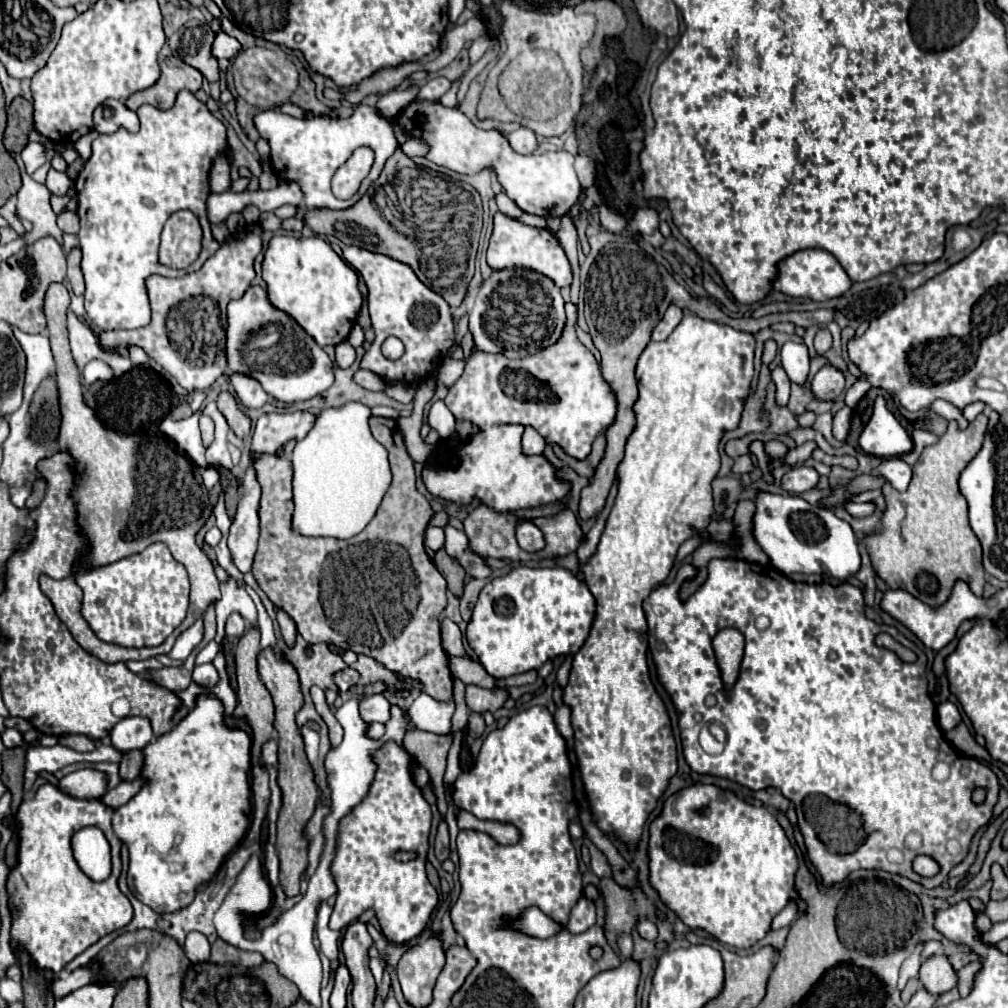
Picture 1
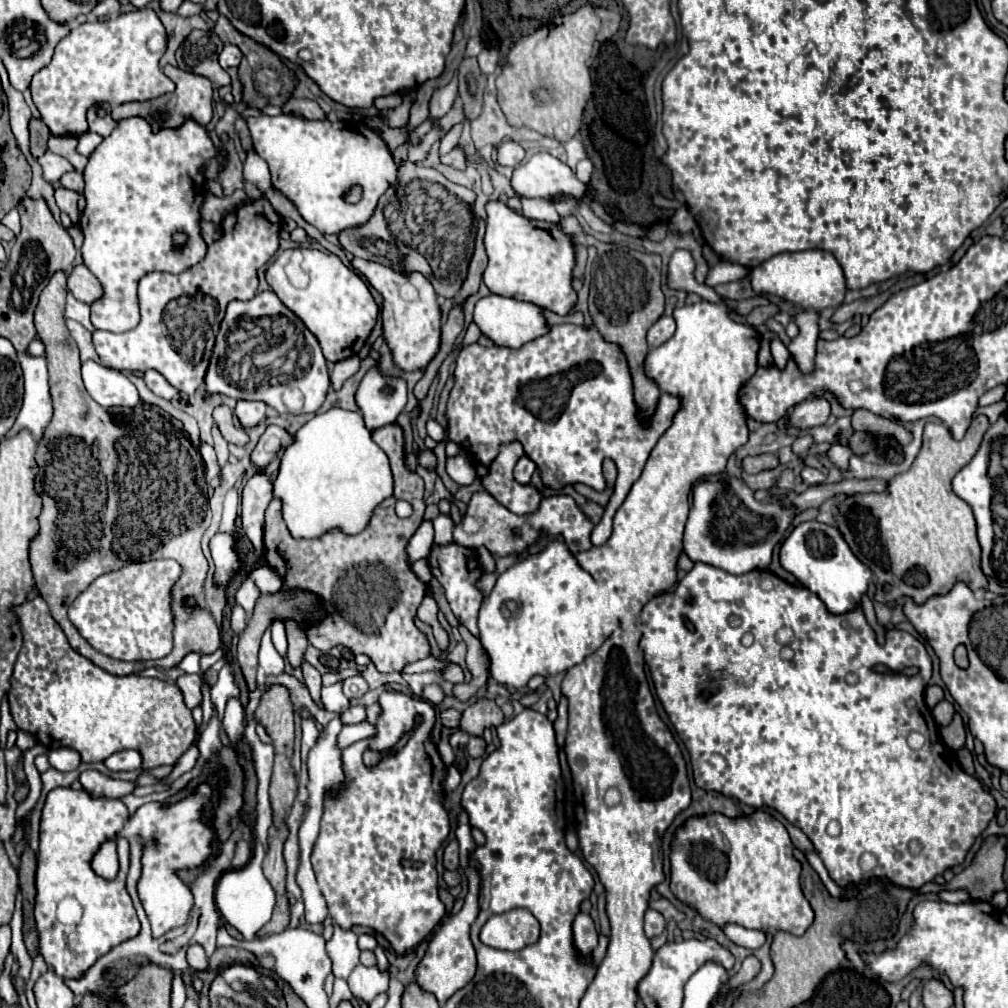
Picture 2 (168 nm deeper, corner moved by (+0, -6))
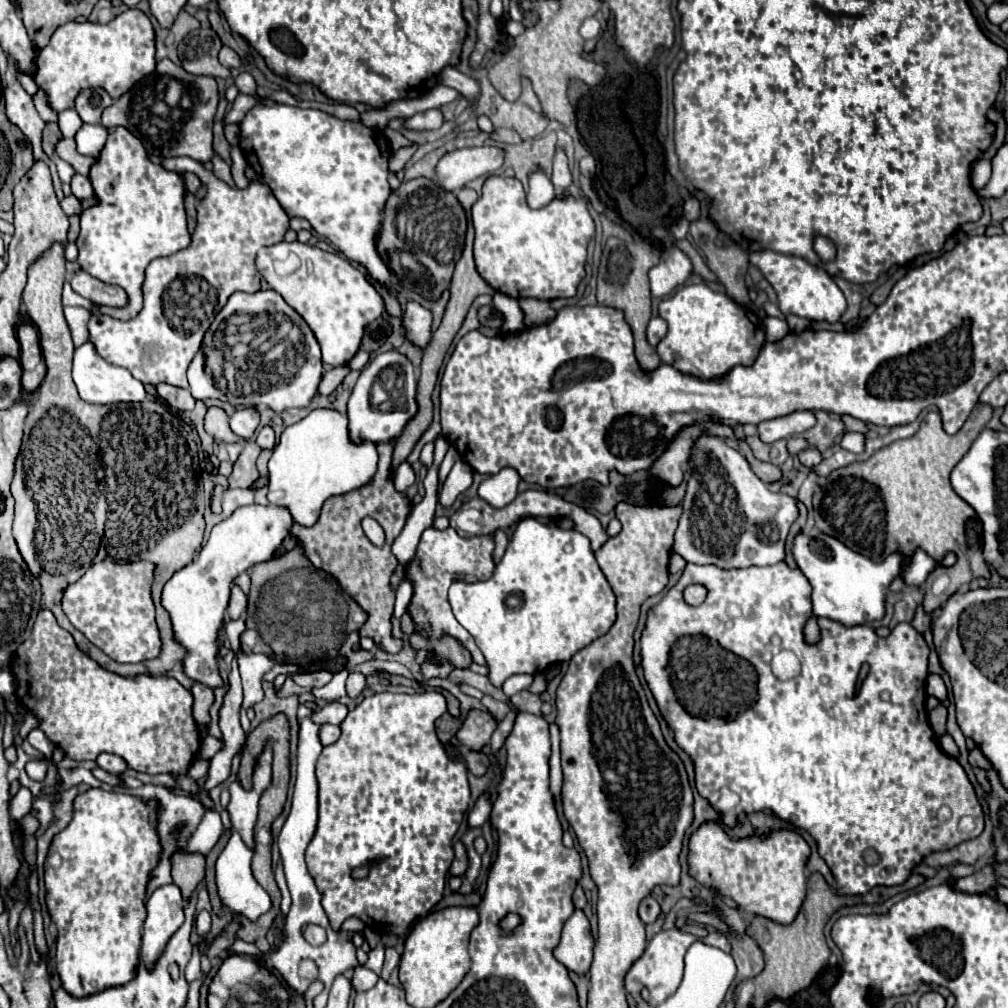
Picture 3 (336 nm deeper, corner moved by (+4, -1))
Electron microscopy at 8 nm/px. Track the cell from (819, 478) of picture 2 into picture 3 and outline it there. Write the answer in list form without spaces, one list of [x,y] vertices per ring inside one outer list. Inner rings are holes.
[[[806,448],[804,452],[798,454],[798,458],[806,468],[814,468],[814,466],[818,466],[822,462],[822,456],[820,456],[820,452],[816,448]]]

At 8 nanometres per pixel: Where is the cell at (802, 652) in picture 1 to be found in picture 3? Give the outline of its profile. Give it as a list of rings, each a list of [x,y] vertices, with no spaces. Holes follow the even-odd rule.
[[[778,562],[778,564],[774,564],[774,566],[766,566],[766,568],[758,568],[758,566],[750,566],[750,568],[744,568],[744,570],[724,570],[724,568],[718,568],[718,566],[714,566],[714,564],[708,564],[708,566],[700,566],[700,564],[688,564],[686,568],[684,568],[684,574],[682,574],[682,578],[676,582],[676,586],[662,598],[662,602],[660,604],[656,604],[656,606],[652,606],[650,610],[648,610],[648,616],[646,616],[646,626],[644,626],[644,630],[642,630],[642,638],[640,638],[640,646],[642,646],[642,652],[640,652],[640,656],[642,656],[642,668],[644,668],[644,676],[646,676],[646,682],[648,682],[648,688],[652,690],[652,694],[654,694],[654,700],[656,700],[656,704],[658,704],[658,708],[660,708],[660,712],[662,712],[662,718],[666,720],[666,724],[670,726],[670,730],[674,732],[674,738],[676,738],[676,742],[678,742],[678,746],[692,758],[692,762],[694,762],[694,772],[696,772],[696,790],[700,792],[700,796],[704,796],[704,798],[708,798],[712,804],[716,804],[718,802],[718,798],[720,798],[720,790],[722,788],[730,788],[732,792],[736,792],[738,796],[740,796],[740,802],[738,802],[738,806],[736,806],[736,812],[732,812],[732,814],[728,814],[728,816],[724,816],[722,818],[722,822],[726,824],[726,826],[732,826],[732,824],[736,824],[736,816],[738,814],[748,814],[748,812],[756,812],[756,810],[772,810],[778,818],[782,818],[782,820],[788,820],[788,822],[792,822],[796,828],[804,828],[806,832],[810,832],[810,836],[816,840],[816,844],[818,844],[818,854],[824,858],[824,862],[830,866],[830,870],[832,870],[832,876],[834,876],[834,882],[836,882],[836,886],[834,886],[834,892],[836,894],[840,894],[840,896],[858,896],[858,894],[866,894],[870,888],[874,888],[874,886],[896,886],[896,884],[902,884],[902,882],[906,882],[908,878],[910,878],[910,874],[912,874],[912,870],[914,870],[914,866],[916,864],[920,864],[922,860],[924,860],[924,856],[928,856],[928,854],[932,854],[932,852],[942,852],[942,850],[950,850],[950,848],[954,848],[954,846],[958,846],[960,842],[964,842],[968,836],[964,836],[960,830],[958,830],[958,820],[960,820],[960,816],[964,816],[964,814],[970,814],[970,816],[974,816],[976,818],[976,836],[984,830],[984,812],[982,812],[982,806],[980,806],[980,802],[978,802],[978,798],[976,798],[976,792],[974,792],[974,786],[970,784],[970,780],[968,780],[968,776],[966,776],[966,772],[964,772],[964,768],[958,764],[958,760],[956,758],[950,758],[948,754],[944,754],[942,750],[940,750],[940,744],[938,744],[938,740],[936,740],[936,734],[932,732],[932,728],[930,728],[930,724],[928,724],[928,714],[926,714],[926,678],[928,678],[928,644],[926,644],[926,640],[922,638],[922,634],[918,634],[910,624],[898,624],[892,632],[890,632],[890,636],[886,636],[886,638],[878,638],[876,636],[876,632],[868,626],[868,624],[858,624],[858,626],[844,626],[844,624],[840,624],[840,622],[836,622],[836,620],[828,620],[828,618],[818,618],[818,626],[820,626],[820,640],[816,642],[816,644],[808,644],[806,642],[806,638],[804,638],[804,626],[806,626],[806,622],[812,618],[814,614],[812,614],[812,602],[810,602],[810,584],[808,584],[808,580],[804,578],[804,574],[796,568],[796,570],[790,570],[784,562]],[[688,584],[704,584],[706,586],[706,590],[708,590],[708,596],[706,596],[706,600],[700,604],[700,606],[696,606],[696,608],[692,608],[692,606],[688,606],[686,602],[684,602],[684,598],[682,598],[682,590],[688,586]],[[732,618],[740,618],[740,622],[730,622]],[[708,636],[708,638],[706,638]],[[778,638],[780,638],[780,650],[792,650],[796,656],[798,656],[798,660],[802,662],[802,672],[800,672],[800,676],[796,676],[794,680],[778,680],[776,676],[772,676],[772,670],[770,670],[770,656],[774,656],[776,654],[776,650],[778,650]],[[716,640],[716,642],[714,642]],[[674,644],[674,646],[672,646]],[[670,648],[672,648],[672,652],[670,652]],[[726,648],[726,650],[724,650]],[[754,654],[762,654],[760,658],[754,658]],[[668,658],[670,658],[670,666],[672,666],[672,674],[668,676]],[[752,662],[752,664],[750,664]],[[862,664],[868,664],[870,666],[870,670],[868,670],[868,674],[866,674],[866,678],[860,682],[858,680],[858,676],[860,676],[860,668],[862,668]],[[756,668],[756,670],[754,670]],[[758,672],[758,674],[756,674]],[[670,678],[672,678],[672,682],[670,682]],[[758,682],[758,684],[756,684]],[[674,684],[674,686],[672,686]],[[676,688],[676,690],[674,690]],[[756,690],[758,690],[758,698],[756,698]],[[916,690],[918,690],[918,702],[916,702]],[[678,696],[680,696],[680,702],[684,704],[680,704],[678,702]],[[752,700],[754,700],[754,704],[752,704]],[[748,704],[752,704],[750,708],[748,708]],[[684,708],[688,708],[688,712],[692,712],[692,716],[684,710]],[[732,708],[748,708],[748,710],[742,710],[736,718],[724,718],[724,720],[718,720],[718,718],[698,718],[698,716],[724,716],[724,712],[732,712]],[[940,806],[950,806],[950,810],[952,810],[952,818],[950,820],[946,820],[946,822],[940,822],[938,818],[936,818],[936,812],[938,812],[938,808]],[[866,850],[876,850],[878,854],[880,854],[880,862],[878,864],[874,864],[874,866],[870,866],[870,864],[866,864],[864,862],[864,852]],[[856,866],[864,866],[864,874],[862,876],[858,876],[856,872],[854,872],[854,868]]]

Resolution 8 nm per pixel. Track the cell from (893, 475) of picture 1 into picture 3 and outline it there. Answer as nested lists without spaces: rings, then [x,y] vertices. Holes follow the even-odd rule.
[[[716,436],[696,440],[690,468],[692,476],[682,502],[684,512],[674,536],[674,552],[686,562],[716,564],[726,570],[782,562],[788,530],[798,518],[798,500],[784,492],[770,492],[750,470],[746,458]]]

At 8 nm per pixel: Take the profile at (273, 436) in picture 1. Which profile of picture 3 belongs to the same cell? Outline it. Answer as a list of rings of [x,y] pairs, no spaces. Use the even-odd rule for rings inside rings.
[[[264,426],[264,428],[258,432],[258,436],[256,436],[256,444],[258,444],[260,448],[268,448],[268,450],[272,450],[274,444],[276,444],[274,430],[272,430],[270,426]]]

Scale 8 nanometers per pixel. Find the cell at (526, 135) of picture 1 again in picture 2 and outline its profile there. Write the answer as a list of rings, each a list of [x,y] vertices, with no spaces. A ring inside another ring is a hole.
[[[504,141],[498,147],[498,165],[508,165],[508,167],[516,167],[522,159],[524,159],[524,149],[516,143],[516,141]]]

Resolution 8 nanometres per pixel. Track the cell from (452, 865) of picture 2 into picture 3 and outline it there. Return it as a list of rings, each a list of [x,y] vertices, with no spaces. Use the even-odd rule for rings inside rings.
[[[454,842],[454,860],[450,866],[452,876],[462,876],[468,868],[468,858],[466,858],[466,848],[462,842]]]

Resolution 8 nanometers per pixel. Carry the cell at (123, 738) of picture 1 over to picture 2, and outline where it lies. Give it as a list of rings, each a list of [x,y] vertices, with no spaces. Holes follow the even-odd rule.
[[[118,751],[114,755],[110,755],[104,765],[110,769],[110,771],[134,771],[134,769],[140,769],[142,765],[142,757],[138,751]]]

